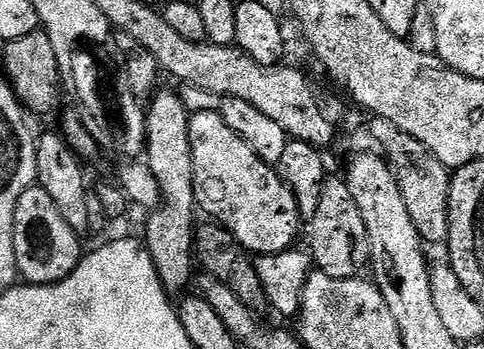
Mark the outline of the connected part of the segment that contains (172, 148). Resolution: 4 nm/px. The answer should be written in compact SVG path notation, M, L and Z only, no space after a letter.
M163 90L154 93L146 113L146 142L143 154L155 180L159 180L161 202L157 205L157 209L146 217L149 219L145 222L143 241L149 249L149 255L155 264L155 272L166 294L177 296L186 289L184 286L188 282L190 285L195 278L193 214L195 215L197 210L197 201L193 191L193 169L191 168L190 112L180 93L172 94L169 90Z

